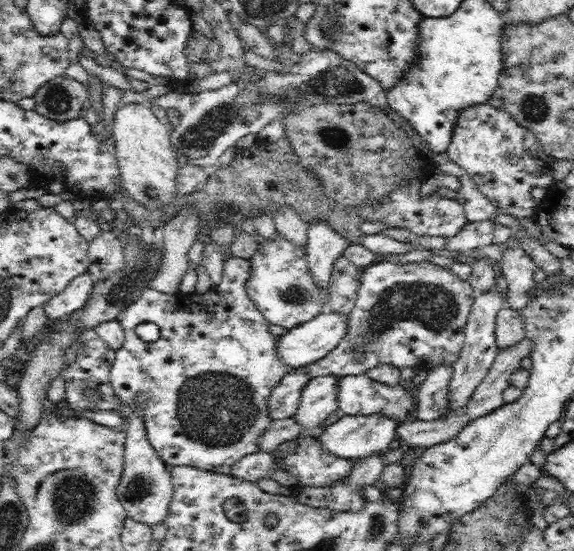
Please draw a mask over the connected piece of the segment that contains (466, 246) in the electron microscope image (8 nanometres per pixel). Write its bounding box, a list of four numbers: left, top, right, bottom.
[445,219,495,259]

